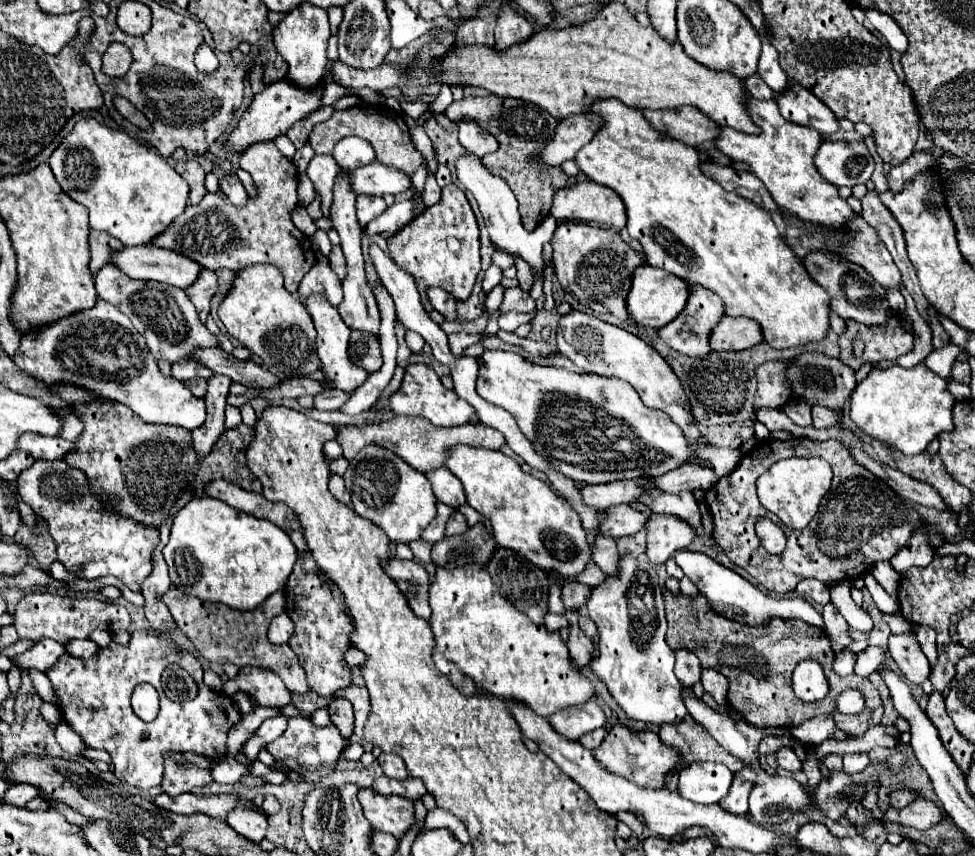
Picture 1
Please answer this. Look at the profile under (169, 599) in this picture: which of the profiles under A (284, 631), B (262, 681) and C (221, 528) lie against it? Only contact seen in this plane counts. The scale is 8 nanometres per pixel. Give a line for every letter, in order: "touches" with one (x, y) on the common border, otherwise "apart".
A: touches (267, 632)
B: touches (272, 672)
C: touches (224, 603)

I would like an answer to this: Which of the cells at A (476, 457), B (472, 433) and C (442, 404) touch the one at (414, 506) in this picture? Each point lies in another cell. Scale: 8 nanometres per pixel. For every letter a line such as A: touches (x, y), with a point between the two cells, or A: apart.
A: apart
B: touches (392, 452)
C: apart

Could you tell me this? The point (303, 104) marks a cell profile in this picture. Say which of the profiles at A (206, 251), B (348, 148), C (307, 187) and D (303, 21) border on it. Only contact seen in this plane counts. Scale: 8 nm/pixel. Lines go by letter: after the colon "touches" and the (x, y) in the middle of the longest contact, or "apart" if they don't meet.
A: touches (256, 143)
B: apart
C: apart
D: touches (300, 87)

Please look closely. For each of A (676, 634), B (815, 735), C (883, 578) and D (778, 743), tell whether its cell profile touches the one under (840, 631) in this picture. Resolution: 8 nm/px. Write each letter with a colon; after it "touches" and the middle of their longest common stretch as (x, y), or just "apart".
A: touches (827, 634)
B: apart
C: apart
D: apart

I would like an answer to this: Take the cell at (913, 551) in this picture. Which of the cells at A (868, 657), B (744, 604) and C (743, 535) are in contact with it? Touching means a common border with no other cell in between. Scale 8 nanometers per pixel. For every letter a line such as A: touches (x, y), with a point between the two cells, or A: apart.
A: apart
B: apart
C: touches (907, 542)

